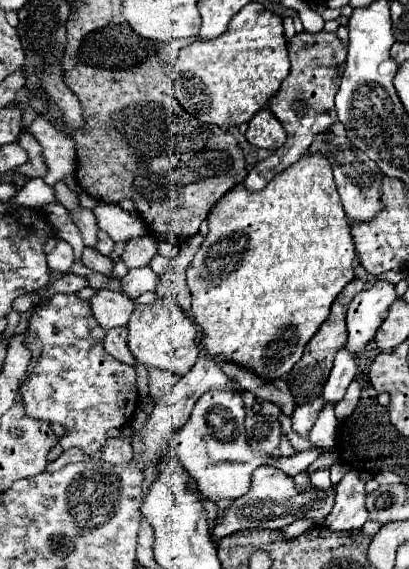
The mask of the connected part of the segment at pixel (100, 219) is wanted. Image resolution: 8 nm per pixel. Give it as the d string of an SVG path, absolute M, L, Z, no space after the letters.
M98 204L93 209L98 227L106 231L114 241L128 241L146 233L146 225L142 219L132 217L118 204Z

